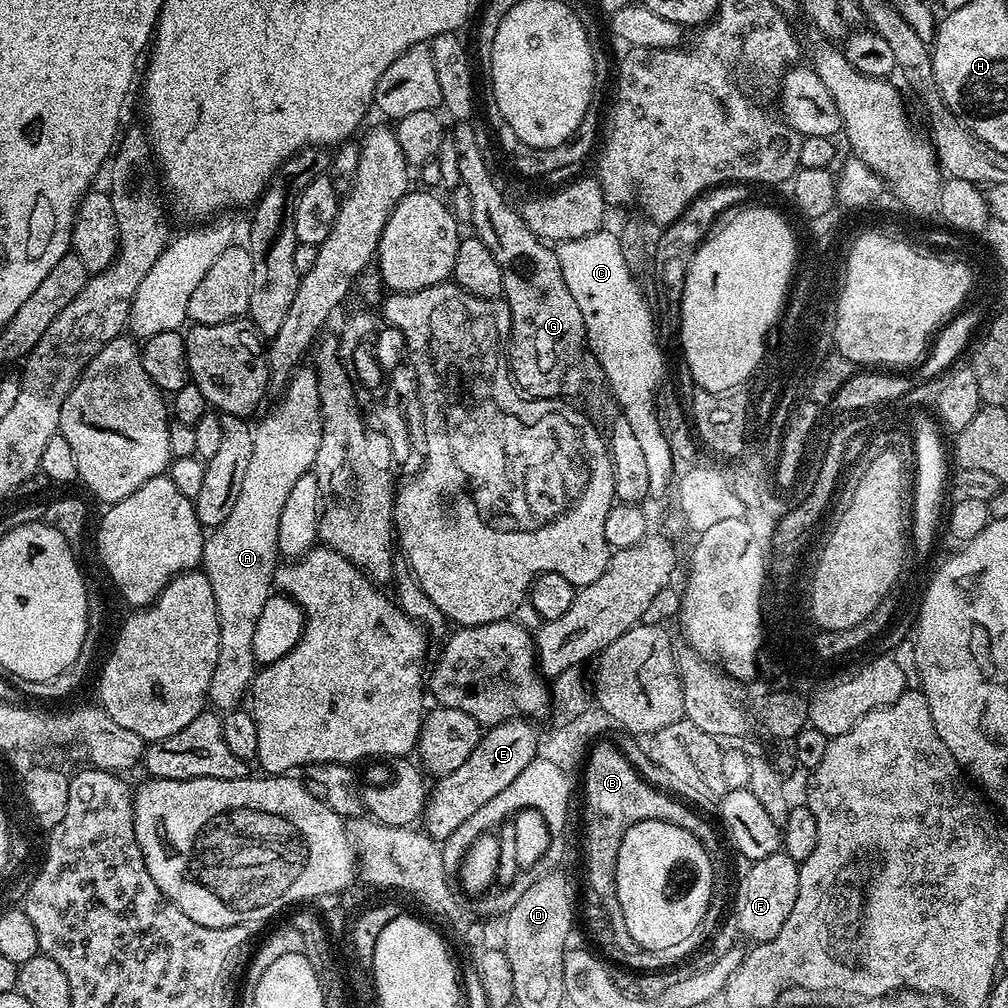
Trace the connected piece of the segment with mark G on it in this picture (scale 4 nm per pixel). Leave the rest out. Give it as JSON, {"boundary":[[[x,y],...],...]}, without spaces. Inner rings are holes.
{"boundary":[[[468,122],[455,125],[458,167],[462,184],[471,193],[471,231],[486,242],[502,270],[502,299],[510,310],[512,323],[506,343],[506,360],[512,363],[511,379],[523,395],[533,400],[572,398],[568,396],[600,400],[604,392],[606,396],[604,371],[590,344],[588,348],[590,329],[582,322],[582,310],[578,310],[578,302],[574,302],[574,294],[570,294],[570,286],[562,278],[556,248],[535,236],[519,211],[508,205],[503,190],[492,181],[492,172],[470,125]]]}

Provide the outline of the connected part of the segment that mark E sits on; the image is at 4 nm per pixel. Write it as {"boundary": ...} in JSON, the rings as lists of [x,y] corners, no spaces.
{"boundary":[[[524,718],[504,720],[501,724],[493,724],[481,735],[478,746],[454,770],[454,774],[439,777],[433,790],[427,793],[422,813],[422,828],[435,841],[442,842],[458,830],[461,822],[466,822],[470,814],[475,814],[481,806],[486,806],[490,798],[495,798],[501,790],[506,790],[530,762],[537,759],[536,745],[538,733],[531,728],[529,721]]]}

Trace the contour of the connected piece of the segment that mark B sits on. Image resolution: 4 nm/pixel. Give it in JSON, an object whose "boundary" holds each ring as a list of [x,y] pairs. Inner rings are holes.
{"boundary":[[[596,742],[587,751],[582,764],[584,770],[584,847],[583,859],[590,856],[614,856],[622,846],[622,838],[630,826],[643,820],[666,818],[674,826],[682,826],[682,830],[690,830],[698,842],[707,850],[712,859],[712,898],[719,902],[724,896],[724,884],[720,875],[724,872],[724,848],[721,837],[699,816],[695,807],[689,806],[683,799],[655,788],[648,780],[640,777],[640,772],[612,744]],[[720,840],[721,844],[720,845]],[[724,847],[724,848],[723,848]]]}

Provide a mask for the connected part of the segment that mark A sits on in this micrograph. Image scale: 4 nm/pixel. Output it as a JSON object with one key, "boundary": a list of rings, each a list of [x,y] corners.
{"boundary":[[[304,366],[293,372],[283,389],[280,404],[273,406],[272,413],[260,425],[255,425],[252,434],[254,454],[250,454],[250,466],[242,478],[242,490],[238,490],[238,502],[234,502],[234,510],[230,510],[226,522],[211,529],[204,542],[202,570],[210,578],[210,587],[214,590],[220,635],[218,662],[208,691],[211,707],[216,710],[235,709],[241,703],[239,700],[249,695],[258,671],[253,652],[254,626],[274,588],[282,506],[286,506],[294,482],[313,471],[322,442],[324,418],[320,414],[320,377],[308,368]]]}

